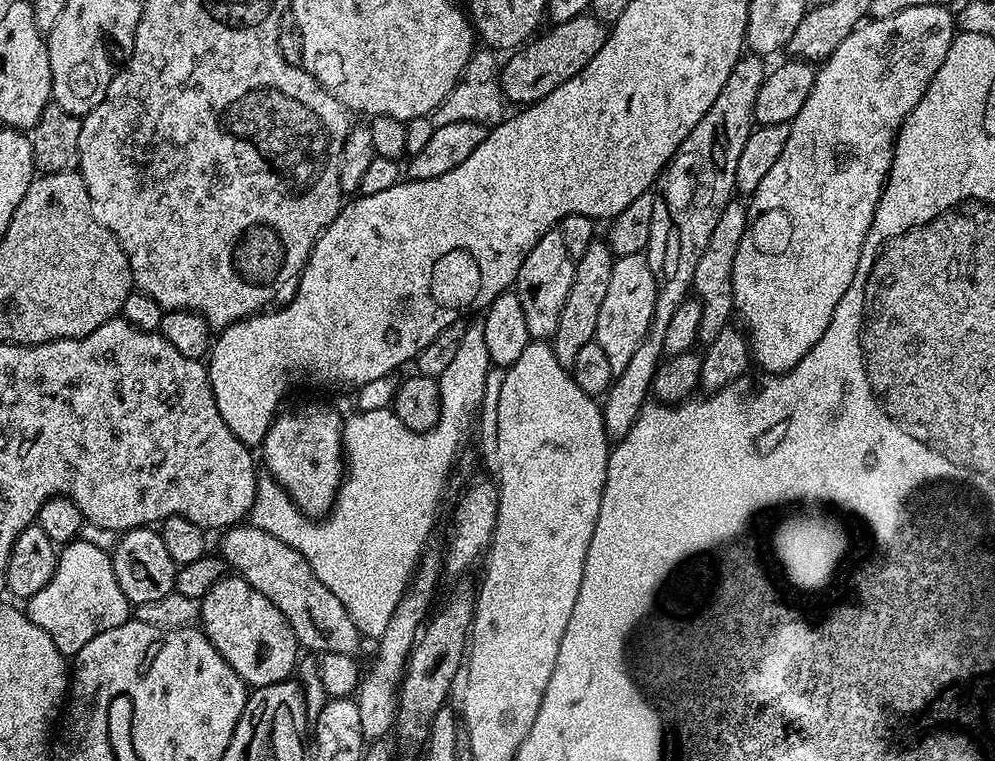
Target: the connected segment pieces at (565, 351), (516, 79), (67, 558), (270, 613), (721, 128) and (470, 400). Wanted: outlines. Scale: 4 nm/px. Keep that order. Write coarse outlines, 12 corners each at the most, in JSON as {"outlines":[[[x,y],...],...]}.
{"outlines":[[[600,238],[575,261],[574,282],[550,337],[571,369],[596,339],[615,265]],[[591,14],[561,20],[499,69],[509,105],[574,78],[609,33]],[[82,538],[26,601],[65,658],[130,619],[111,555]],[[225,574],[202,630],[249,689],[293,675],[282,610]],[[741,55],[654,185],[654,318],[603,397],[628,433],[733,199],[765,61]],[[483,319],[440,417],[343,421],[332,511],[256,481],[250,523],[350,610],[398,610],[493,367]]]}

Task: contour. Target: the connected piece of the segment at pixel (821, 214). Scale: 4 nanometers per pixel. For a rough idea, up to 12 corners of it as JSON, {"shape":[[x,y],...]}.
{"shape":[[869,19],[747,201],[735,315],[791,372],[850,290],[958,25]]}

